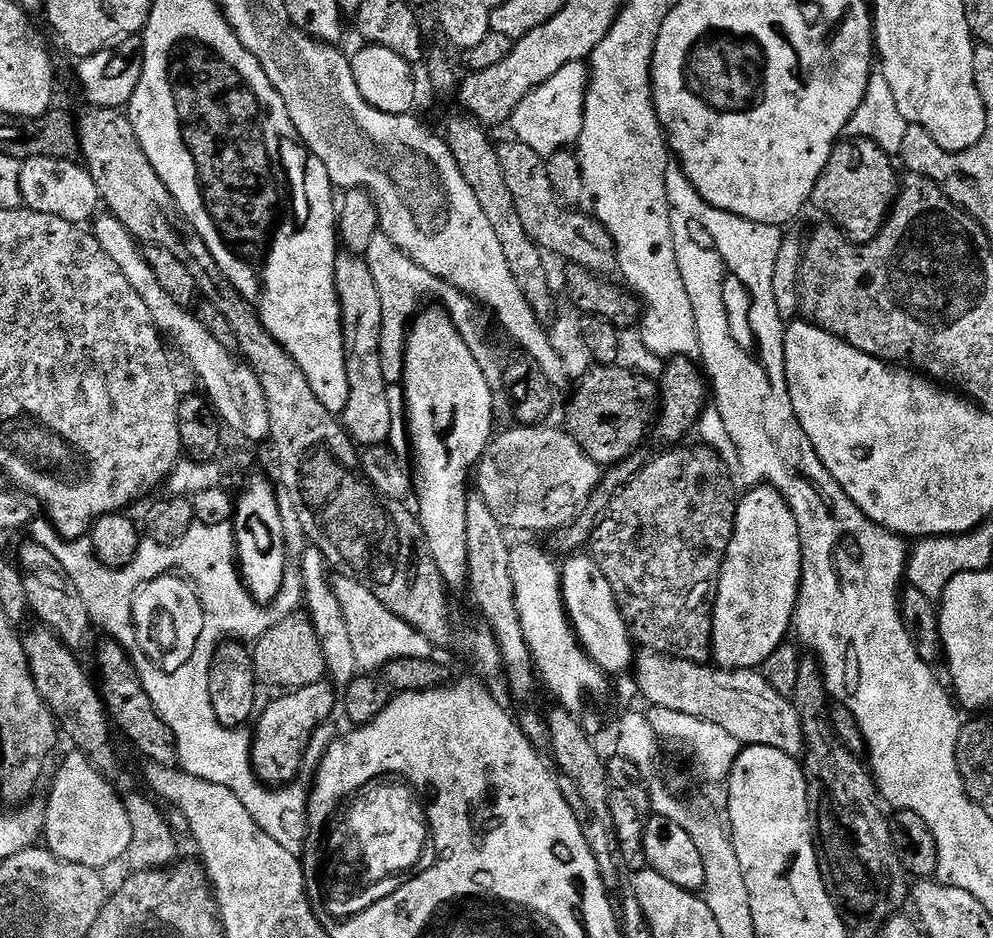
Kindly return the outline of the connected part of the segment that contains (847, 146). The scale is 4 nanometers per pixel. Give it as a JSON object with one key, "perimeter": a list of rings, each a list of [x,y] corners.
{"perimeter":[[[841,139],[826,162],[826,170],[818,178],[812,191],[811,207],[825,212],[827,219],[840,229],[851,243],[868,244],[882,230],[888,213],[896,202],[898,176],[892,165],[893,157],[874,141]]]}

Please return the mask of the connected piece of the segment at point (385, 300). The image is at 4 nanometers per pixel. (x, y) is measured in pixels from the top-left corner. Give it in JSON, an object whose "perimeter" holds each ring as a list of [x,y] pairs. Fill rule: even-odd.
{"perimeter":[[[376,232],[374,238],[370,240],[370,246],[364,253],[365,260],[371,268],[374,282],[378,284],[378,292],[382,299],[382,342],[380,343],[380,353],[382,354],[383,376],[390,384],[399,383],[404,376],[404,351],[407,348],[407,334],[410,330],[411,322],[419,313],[422,296],[430,294],[436,296],[439,303],[445,308],[458,329],[460,337],[466,342],[471,353],[474,354],[478,366],[482,367],[483,373],[492,385],[499,385],[503,381],[503,365],[495,348],[488,340],[488,326],[486,318],[482,314],[483,309],[479,303],[471,296],[442,280],[437,280],[436,276],[418,266],[400,248],[394,246],[389,236],[382,232]]]}

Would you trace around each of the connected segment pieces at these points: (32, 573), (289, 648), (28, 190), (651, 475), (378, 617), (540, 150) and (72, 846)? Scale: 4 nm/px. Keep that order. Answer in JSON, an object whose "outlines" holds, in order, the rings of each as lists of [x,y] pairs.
{"outlines":[[[[28,542],[28,545],[20,552],[18,567],[23,573],[26,588],[26,598],[31,613],[37,616],[39,623],[57,636],[70,651],[77,654],[83,653],[83,648],[88,643],[91,645],[94,625],[90,614],[86,610],[86,602],[82,594],[78,594],[78,586],[68,577],[68,570],[46,550],[46,546],[35,542]]],[[[297,610],[277,619],[251,649],[257,681],[278,690],[295,690],[325,679],[328,671],[323,648],[307,611]]],[[[30,158],[23,161],[20,165],[23,207],[33,208],[35,212],[41,212],[42,214],[54,214],[54,218],[62,218],[71,224],[87,225],[101,211],[102,201],[96,180],[90,175],[83,163],[76,163],[75,159],[55,160],[54,158]]],[[[676,446],[673,452],[664,452],[661,456],[656,456],[652,461],[645,463],[643,467],[641,467],[640,471],[636,473],[635,476],[632,477],[631,480],[628,481],[627,484],[624,485],[623,488],[620,489],[619,492],[615,493],[611,497],[612,505],[608,508],[608,513],[604,516],[604,521],[597,523],[595,527],[593,527],[592,535],[590,537],[590,555],[593,560],[598,562],[598,566],[602,570],[602,574],[606,574],[606,582],[610,582],[610,590],[614,590],[614,598],[618,602],[618,606],[620,607],[620,613],[622,614],[622,618],[626,622],[626,626],[628,627],[628,631],[632,633],[633,641],[641,649],[647,650],[649,652],[658,652],[661,656],[675,656],[677,660],[694,660],[697,662],[704,662],[709,659],[712,655],[712,611],[714,610],[714,606],[716,605],[716,595],[718,594],[718,582],[720,581],[720,575],[722,574],[722,566],[724,565],[724,559],[726,558],[726,554],[728,553],[728,547],[730,546],[730,542],[732,541],[732,526],[736,523],[736,505],[738,503],[738,486],[732,481],[730,478],[730,470],[726,470],[726,462],[722,462],[722,458],[719,456],[713,448],[707,446],[699,446],[700,448],[680,448],[684,446]]],[[[337,575],[331,583],[345,616],[358,669],[372,674],[382,670],[386,662],[394,662],[394,658],[433,658],[434,645],[430,638],[407,624],[382,602],[378,602],[376,595],[366,590],[366,586],[362,586],[354,578],[342,575]]],[[[570,62],[570,66],[562,66],[562,70],[558,70],[550,82],[542,82],[542,86],[535,88],[514,110],[510,128],[516,131],[513,132],[515,139],[545,158],[575,145],[582,134],[589,83],[590,68],[587,63]]],[[[90,761],[85,764],[61,763],[57,768],[52,789],[48,792],[48,808],[43,809],[45,824],[42,836],[45,841],[48,839],[48,851],[71,864],[90,866],[97,870],[104,870],[107,864],[112,864],[115,860],[123,861],[130,846],[131,826],[121,793],[118,794],[112,789],[113,781],[104,777]]]]}

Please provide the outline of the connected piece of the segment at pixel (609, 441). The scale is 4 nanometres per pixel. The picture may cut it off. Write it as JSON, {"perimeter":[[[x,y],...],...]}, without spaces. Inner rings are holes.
{"perimeter":[[[593,366],[589,369],[588,373],[585,374],[582,379],[575,385],[574,391],[576,393],[572,396],[572,401],[568,404],[568,425],[566,425],[566,431],[569,435],[572,436],[574,442],[578,444],[585,451],[594,463],[601,466],[615,466],[622,463],[623,460],[628,459],[629,456],[639,453],[641,450],[640,443],[648,436],[648,431],[653,431],[654,425],[658,420],[658,409],[660,407],[660,390],[657,384],[657,381],[654,379],[651,380],[648,376],[635,376],[628,368],[622,368],[623,366],[613,366],[613,367],[599,367]]]}

